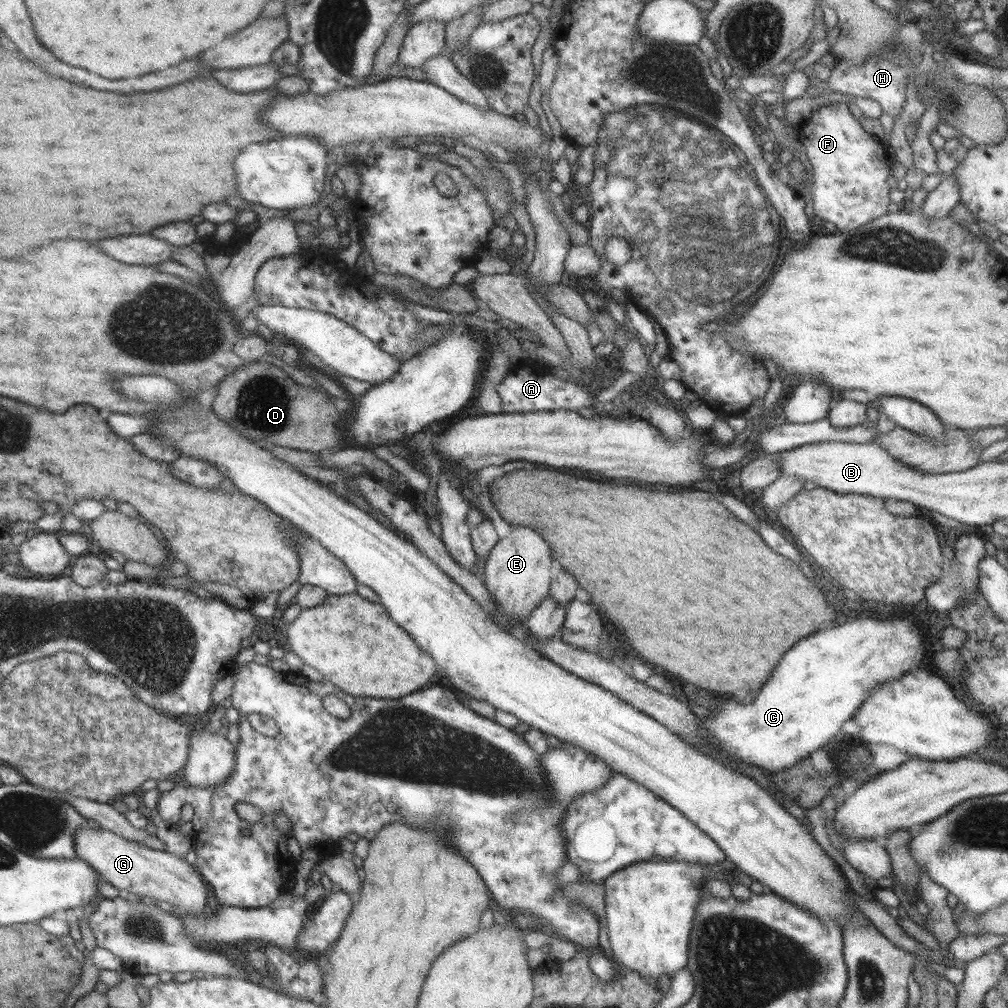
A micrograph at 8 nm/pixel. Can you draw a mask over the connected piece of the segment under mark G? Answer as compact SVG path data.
M87 824L79 825L73 834L73 849L76 857L85 861L99 875L99 879L102 878L120 892L165 902L181 914L201 916L206 904L207 883L185 859L139 846L129 839L113 834L113 831L101 827L90 828Z

